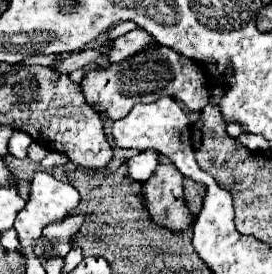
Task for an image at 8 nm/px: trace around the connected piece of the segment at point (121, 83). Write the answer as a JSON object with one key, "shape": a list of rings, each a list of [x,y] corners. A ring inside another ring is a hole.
{"shape":[[[163,45],[147,47],[145,51],[133,55],[127,61],[89,71],[83,79],[83,91],[87,101],[91,101],[99,113],[105,111],[107,117],[115,121],[119,117],[125,117],[131,111],[131,105],[135,105],[135,101],[155,101],[155,97],[161,95],[169,95],[183,101],[189,111],[201,111],[209,103],[207,81],[203,79],[201,67],[195,61],[185,59]]]}

